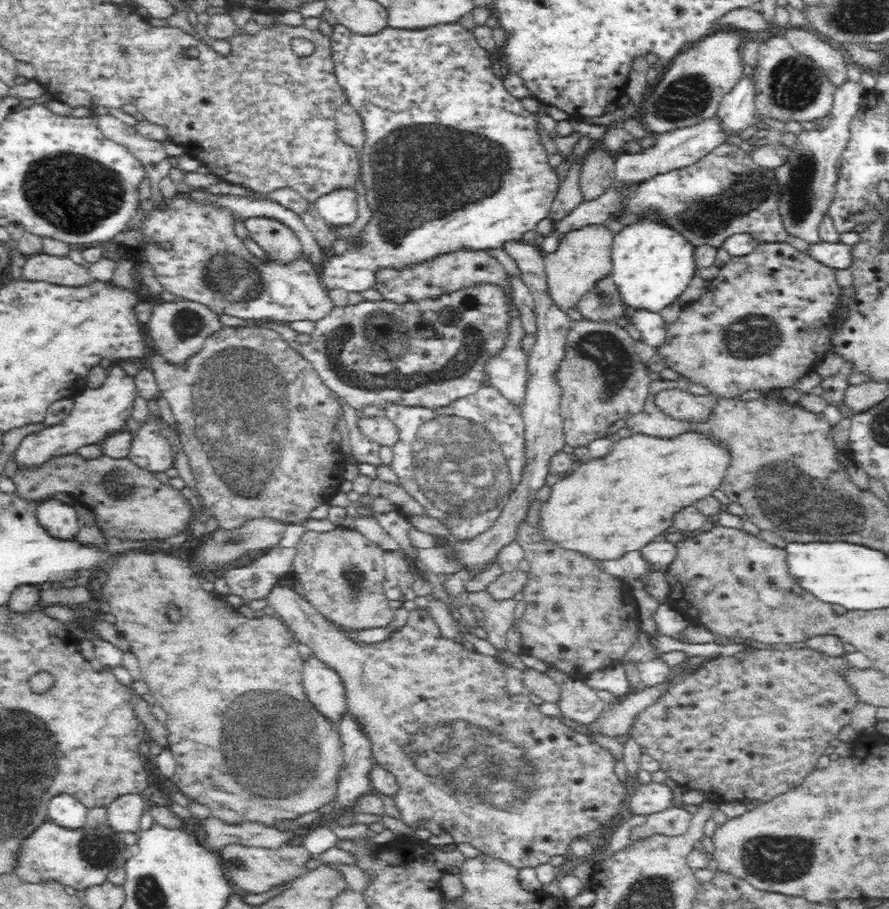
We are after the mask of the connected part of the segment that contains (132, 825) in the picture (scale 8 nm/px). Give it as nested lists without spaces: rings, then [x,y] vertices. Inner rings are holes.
[[[126,793],[117,796],[108,806],[106,824],[124,834],[137,833],[144,808],[148,807],[141,793]]]

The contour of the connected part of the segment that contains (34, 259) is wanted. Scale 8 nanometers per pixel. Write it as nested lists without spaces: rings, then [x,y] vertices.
[[[48,254],[30,256],[22,268],[22,278],[50,282],[58,286],[70,286],[70,288],[82,288],[95,282],[83,265],[68,257],[48,256]]]

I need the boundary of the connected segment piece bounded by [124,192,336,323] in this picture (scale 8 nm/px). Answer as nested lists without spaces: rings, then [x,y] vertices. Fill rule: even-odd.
[[[178,192],[162,210],[153,208],[150,212],[146,212],[142,208],[136,208],[125,228],[128,232],[136,230],[140,238],[136,248],[126,251],[124,256],[129,255],[133,263],[146,262],[154,270],[156,280],[162,284],[164,291],[192,302],[208,305],[221,316],[234,316],[251,321],[309,320],[316,323],[331,314],[336,306],[330,291],[321,283],[319,267],[312,264],[305,256],[296,257],[286,263],[272,258],[269,260],[256,258],[246,248],[242,238],[236,234],[236,221],[234,211],[226,205],[198,201]],[[164,242],[174,244],[174,250],[164,250],[162,248]]]

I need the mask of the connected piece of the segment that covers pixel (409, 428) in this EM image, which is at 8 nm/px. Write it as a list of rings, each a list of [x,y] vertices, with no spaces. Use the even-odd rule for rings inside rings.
[[[488,384],[480,392],[476,392],[476,395],[460,398],[460,400],[452,402],[447,408],[431,409],[420,406],[412,407],[400,403],[388,403],[384,408],[381,408],[380,413],[382,416],[388,418],[393,426],[396,427],[397,441],[396,444],[392,444],[392,462],[390,464],[392,472],[396,473],[396,480],[399,480],[400,484],[424,507],[428,516],[443,520],[450,527],[450,531],[452,531],[451,537],[456,539],[475,537],[486,532],[496,524],[496,520],[502,514],[505,499],[509,492],[514,486],[515,488],[519,486],[520,480],[522,479],[522,469],[525,465],[525,440],[523,437],[525,426],[521,417],[520,408],[509,404],[498,390]]]

